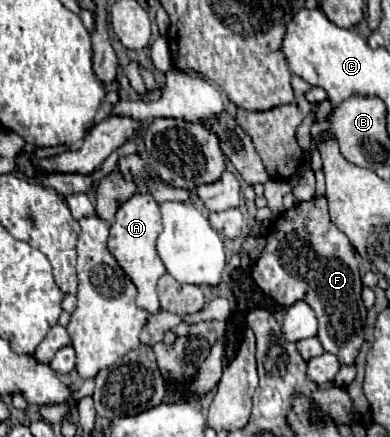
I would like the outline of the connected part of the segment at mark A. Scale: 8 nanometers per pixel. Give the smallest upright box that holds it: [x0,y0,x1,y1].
[109,193,165,313]

